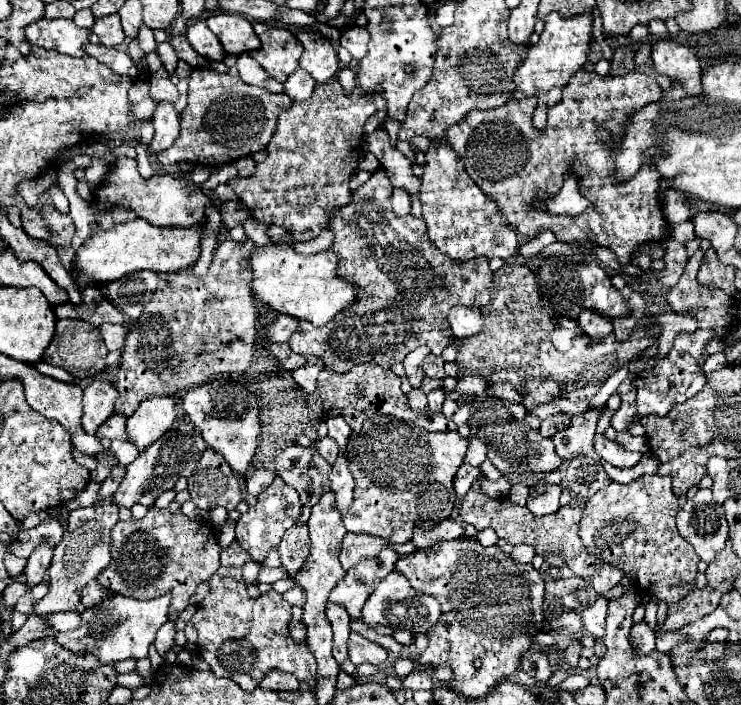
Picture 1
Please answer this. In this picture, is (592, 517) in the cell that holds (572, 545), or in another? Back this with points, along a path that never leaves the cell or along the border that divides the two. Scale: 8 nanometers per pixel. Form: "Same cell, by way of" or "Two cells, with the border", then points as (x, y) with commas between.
Two cells, with the border (585, 502), (585, 508), (579, 525), (579, 535), (583, 540), (583, 545), (589, 550), (589, 553), (602, 557), (602, 560), (617, 566), (624, 573)

